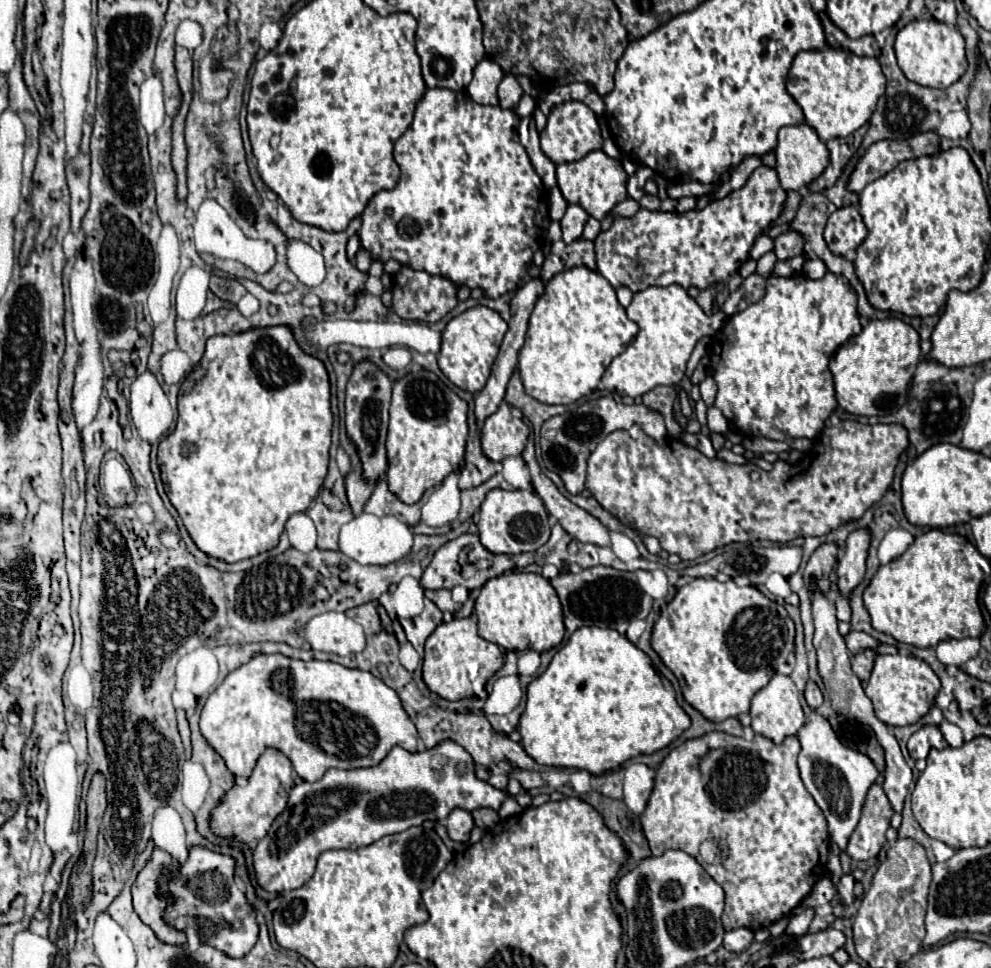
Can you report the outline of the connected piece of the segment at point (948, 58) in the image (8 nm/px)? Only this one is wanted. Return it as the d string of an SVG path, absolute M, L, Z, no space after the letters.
M933 18L913 20L907 26L903 26L895 38L895 54L897 54L897 64L903 70L903 74L911 82L917 82L929 88L951 86L953 82L959 80L959 76L963 76L967 68L965 40L959 34L959 30L943 22L937 22Z

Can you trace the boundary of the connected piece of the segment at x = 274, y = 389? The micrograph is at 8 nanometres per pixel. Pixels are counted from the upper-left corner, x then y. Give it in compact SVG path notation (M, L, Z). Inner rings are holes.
M265 326L265 328L253 328L247 332L239 332L239 334L211 336L207 340L207 350L205 350L199 366L205 370L205 378L199 384L195 384L195 388L191 392L179 394L177 426L159 444L157 462L161 468L165 492L171 500L171 504L177 508L193 542L209 556L221 558L225 562L239 562L239 560L245 560L245 558L251 558L251 556L257 556L261 552L275 548L287 518L295 512L305 512L309 508L309 504L313 502L313 498L319 494L319 488L323 486L323 480L327 474L327 464L329 464L329 446L331 446L331 428L333 428L329 376L327 376L325 364L319 358L305 354L301 350L301 346L293 338L293 332L289 326Z

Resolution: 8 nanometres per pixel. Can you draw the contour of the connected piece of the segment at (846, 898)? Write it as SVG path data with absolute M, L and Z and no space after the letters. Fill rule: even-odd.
M843 874L839 880L837 880L837 884L835 884L835 888L837 888L837 894L839 894L839 898L841 898L841 902L843 904L851 904L853 902L853 876L851 874Z

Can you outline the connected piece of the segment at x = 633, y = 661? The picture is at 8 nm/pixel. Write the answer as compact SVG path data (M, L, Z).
M583 626L557 650L547 670L527 686L527 706L519 720L521 746L543 766L579 768L591 774L609 772L639 754L653 754L677 740L691 726L675 700L671 683L653 668L651 658L613 628Z

